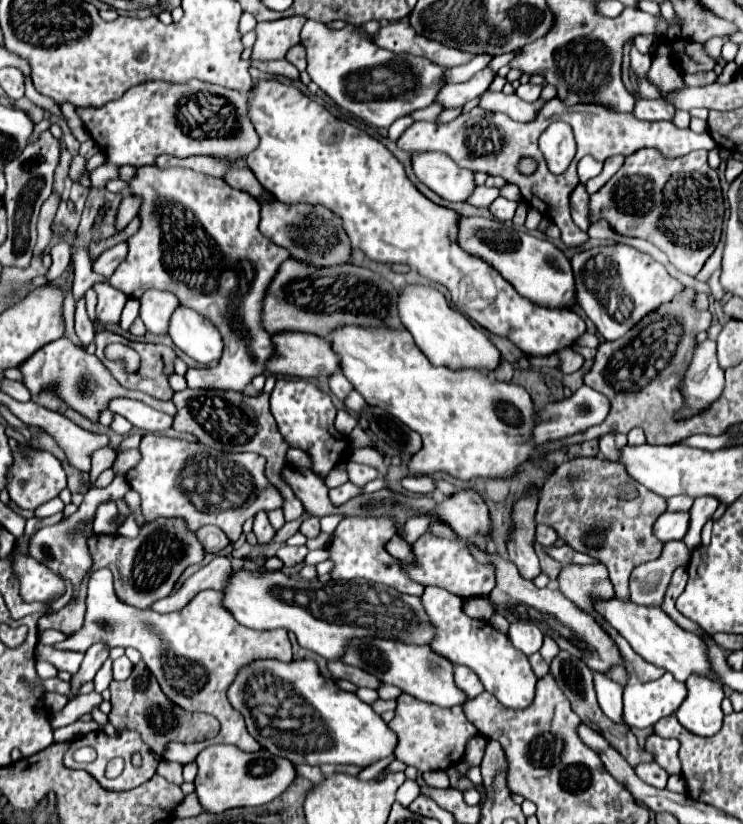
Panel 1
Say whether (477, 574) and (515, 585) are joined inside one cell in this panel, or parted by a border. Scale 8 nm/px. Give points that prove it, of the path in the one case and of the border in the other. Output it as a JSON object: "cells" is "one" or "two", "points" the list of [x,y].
{"cells":"two","points":[[472,551],[473,556],[479,562],[489,563],[491,566],[494,566],[495,585],[487,596]]}

